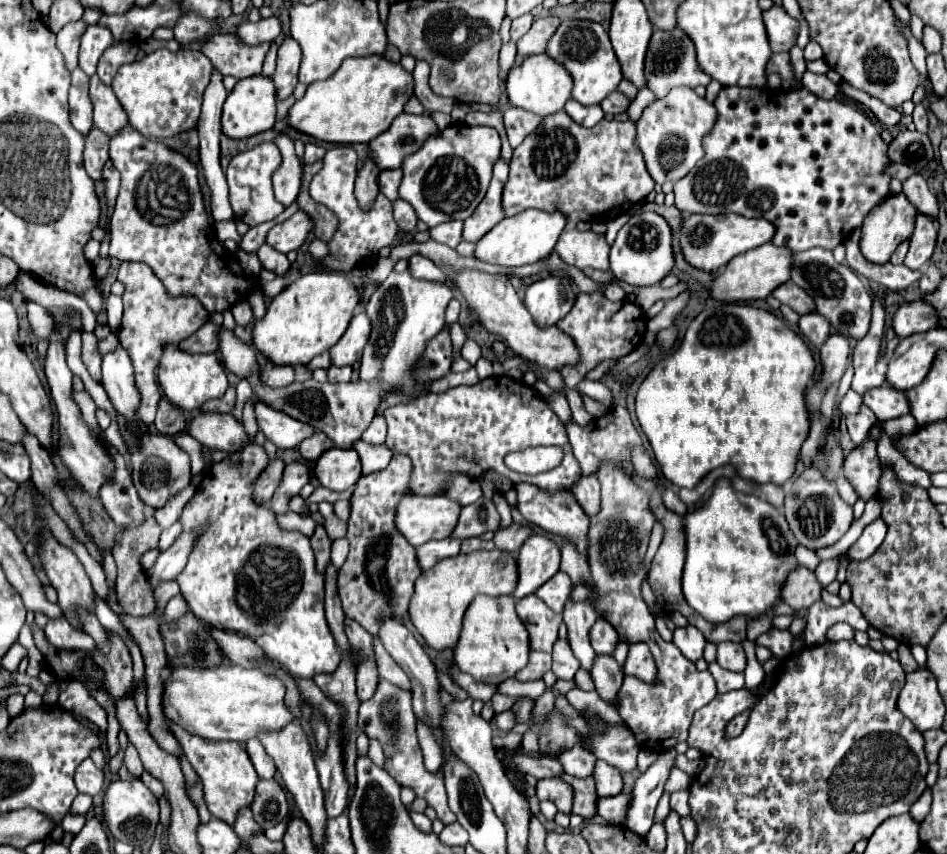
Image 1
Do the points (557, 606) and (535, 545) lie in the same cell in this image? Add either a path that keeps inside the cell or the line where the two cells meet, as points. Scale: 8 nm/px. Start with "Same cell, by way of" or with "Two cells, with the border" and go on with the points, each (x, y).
Two cells, with the border (534, 594), (538, 588), (541, 588), (552, 576), (555, 576), (560, 571)

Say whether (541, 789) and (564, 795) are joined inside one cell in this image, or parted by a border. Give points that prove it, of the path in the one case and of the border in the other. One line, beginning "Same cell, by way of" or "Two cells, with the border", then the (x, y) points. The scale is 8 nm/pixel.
Same cell, by way of (562, 790)

